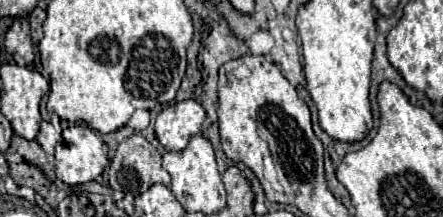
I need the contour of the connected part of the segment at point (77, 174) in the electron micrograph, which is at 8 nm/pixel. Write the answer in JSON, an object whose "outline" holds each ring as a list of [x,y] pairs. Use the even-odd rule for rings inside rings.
{"outline":[[[71,124],[69,128],[63,130],[62,137],[63,140],[55,148],[55,168],[57,168],[55,172],[57,172],[57,176],[67,186],[85,184],[85,182],[91,182],[97,176],[101,176],[101,172],[109,164],[109,158],[105,154],[105,142],[99,138],[99,134],[95,130],[91,130],[89,126]]]}

